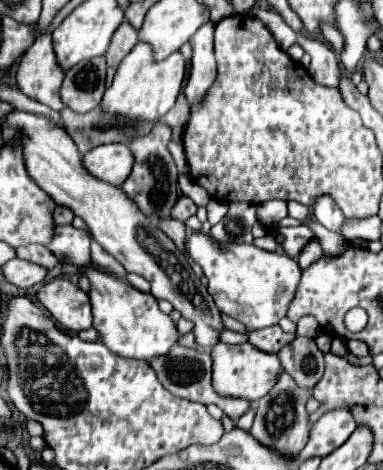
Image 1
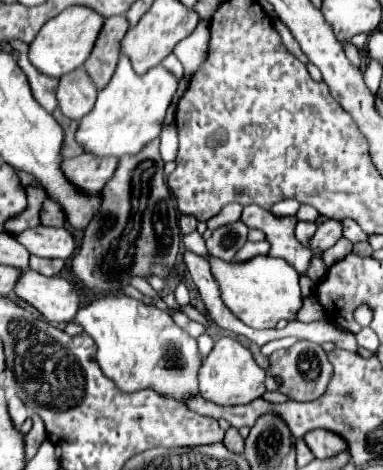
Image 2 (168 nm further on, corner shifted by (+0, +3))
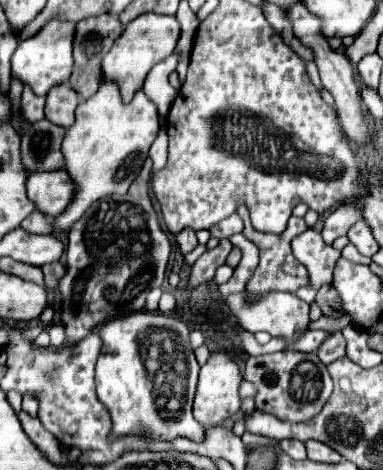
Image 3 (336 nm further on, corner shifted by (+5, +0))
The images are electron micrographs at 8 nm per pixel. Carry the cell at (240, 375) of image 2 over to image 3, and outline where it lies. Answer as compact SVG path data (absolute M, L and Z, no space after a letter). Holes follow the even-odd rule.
M213 353L209 357L209 361L201 367L197 395L195 395L195 403L193 403L193 415L205 429L225 423L239 411L239 405L241 405L239 383L241 383L241 379L243 377L239 373L237 363L227 353Z

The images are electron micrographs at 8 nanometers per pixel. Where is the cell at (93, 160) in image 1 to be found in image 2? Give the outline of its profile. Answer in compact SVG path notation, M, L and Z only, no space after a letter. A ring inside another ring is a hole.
M88 152L68 158L62 162L62 170L72 184L86 192L100 192L104 184L112 178L112 172L116 170L118 158L114 156L92 156Z

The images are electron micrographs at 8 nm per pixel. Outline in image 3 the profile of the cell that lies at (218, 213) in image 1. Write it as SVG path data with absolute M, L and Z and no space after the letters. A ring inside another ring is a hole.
M233 213L231 217L227 217L227 219L223 219L219 225L215 225L215 227L211 229L211 235L223 239L223 237L231 237L231 235L241 233L241 231L243 231L243 221L241 221L241 217L239 217L237 213Z

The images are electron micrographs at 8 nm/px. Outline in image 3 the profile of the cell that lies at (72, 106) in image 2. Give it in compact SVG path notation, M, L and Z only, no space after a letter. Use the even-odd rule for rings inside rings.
M67 83L55 85L47 93L47 105L45 105L45 119L59 127L71 127L73 125L73 113L79 105L79 95L71 91Z

